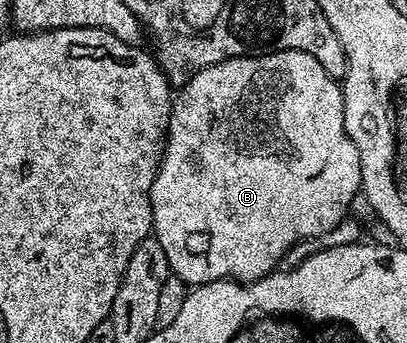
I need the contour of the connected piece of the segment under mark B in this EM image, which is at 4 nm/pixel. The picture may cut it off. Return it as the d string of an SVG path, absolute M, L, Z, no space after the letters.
M276 50L274 54L230 58L198 70L174 95L167 125L167 146L151 189L153 237L159 241L161 248L165 248L168 271L186 282L188 287L228 280L250 284L272 273L282 263L279 261L286 256L290 246L298 247L308 240L322 239L322 234L337 229L343 217L348 217L353 198L360 193L362 185L361 160L353 140L345 132L343 87L333 76L329 76L329 72L325 72L325 68L321 68L321 64L317 64L317 60L313 60L313 56L300 50Z

